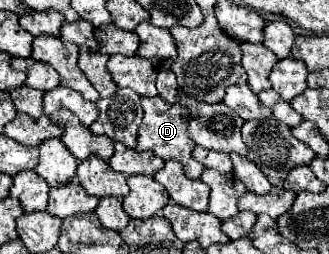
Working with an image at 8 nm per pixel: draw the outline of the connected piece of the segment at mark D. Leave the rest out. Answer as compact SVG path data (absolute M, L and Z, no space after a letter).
M156 96L156 98L142 98L142 110L144 110L144 120L142 126L138 128L136 150L138 152L152 150L162 160L178 160L184 166L186 176L198 180L204 172L204 166L192 158L194 142L188 136L188 108L180 104L168 104L160 96Z

